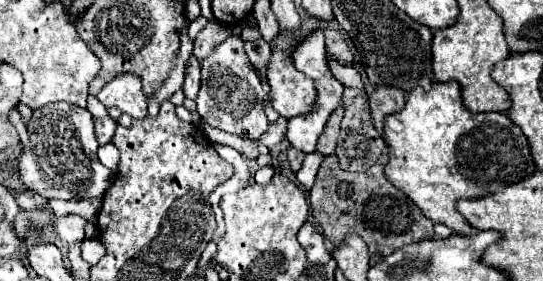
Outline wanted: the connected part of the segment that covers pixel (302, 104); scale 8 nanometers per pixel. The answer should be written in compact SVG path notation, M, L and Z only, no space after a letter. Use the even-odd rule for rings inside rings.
M272 49L272 59L268 63L268 83L274 109L286 119L310 113L316 103L316 87L312 79L300 73L280 49Z

